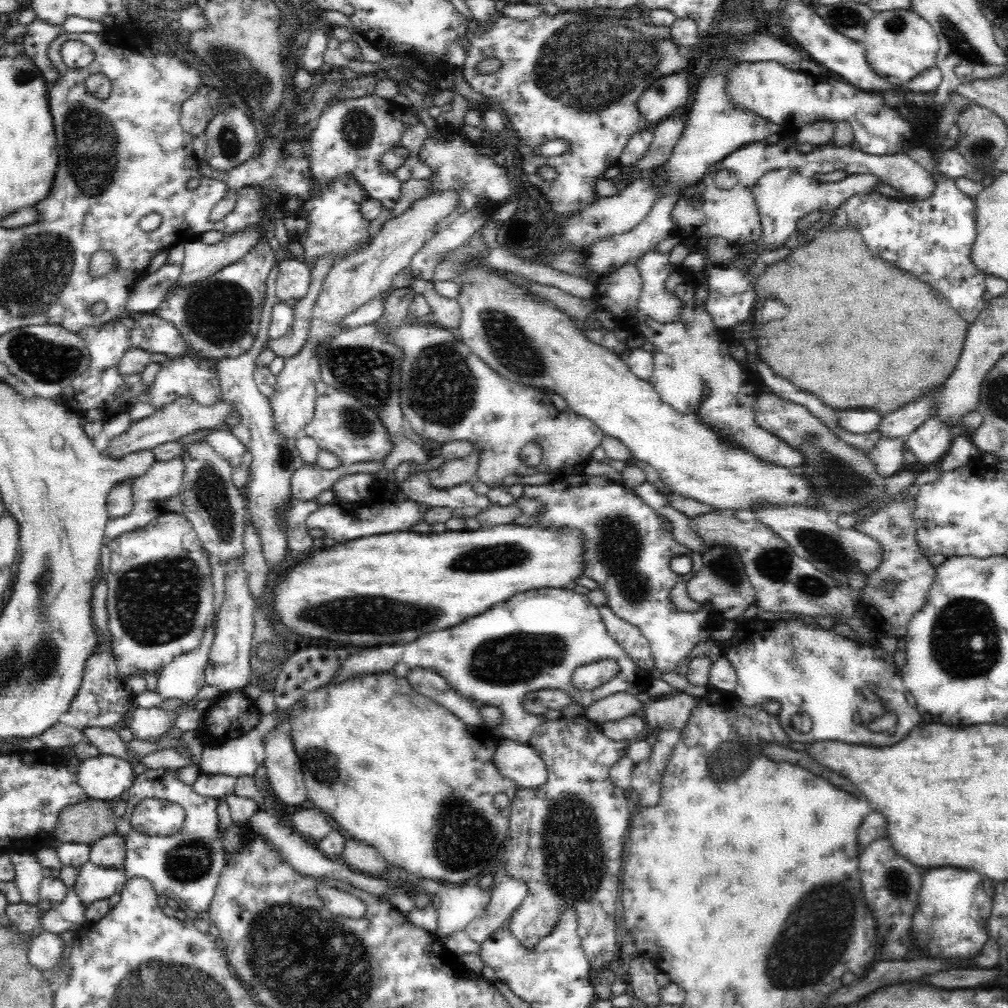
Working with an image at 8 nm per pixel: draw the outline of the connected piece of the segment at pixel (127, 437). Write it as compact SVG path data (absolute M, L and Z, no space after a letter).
M178 398L165 406L162 410L156 411L149 417L139 421L130 421L127 430L120 436L110 439L106 447L101 450L101 454L108 456L112 460L122 460L130 453L142 450L154 450L156 446L186 440L199 434L204 434L213 429L219 428L223 422L225 414L232 408L231 402L218 402L214 406L200 406L195 400L189 398Z

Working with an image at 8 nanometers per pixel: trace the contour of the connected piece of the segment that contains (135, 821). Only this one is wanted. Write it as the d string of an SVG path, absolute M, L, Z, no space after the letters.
M146 798L136 806L131 823L134 831L148 833L149 837L176 836L184 828L185 818L180 804Z

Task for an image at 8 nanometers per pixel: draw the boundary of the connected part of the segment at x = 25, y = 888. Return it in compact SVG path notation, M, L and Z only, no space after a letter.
M33 852L12 853L11 859L15 866L14 881L19 887L21 902L37 906L41 900L38 889L43 879L41 866L35 861Z

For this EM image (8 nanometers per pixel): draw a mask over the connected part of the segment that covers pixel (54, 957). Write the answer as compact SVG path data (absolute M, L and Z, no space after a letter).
M40 930L28 945L28 963L44 973L47 973L59 963L58 960L65 946L60 935L48 930Z

